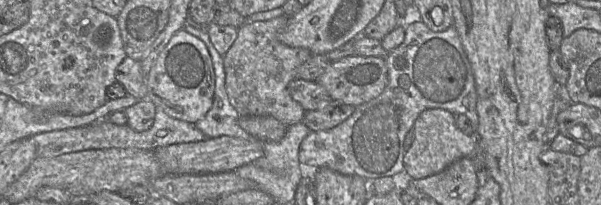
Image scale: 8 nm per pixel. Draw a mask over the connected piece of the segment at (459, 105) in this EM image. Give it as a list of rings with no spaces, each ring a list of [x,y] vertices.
[[[422,21],[404,27],[404,41],[385,57],[388,84],[384,91],[375,99],[357,106],[353,114],[338,126],[330,130],[310,131],[302,141],[299,161],[306,175],[326,167],[367,181],[402,176],[405,137],[417,117],[427,109],[464,114],[476,133],[479,118],[475,80],[455,26],[442,32],[432,31]]]

